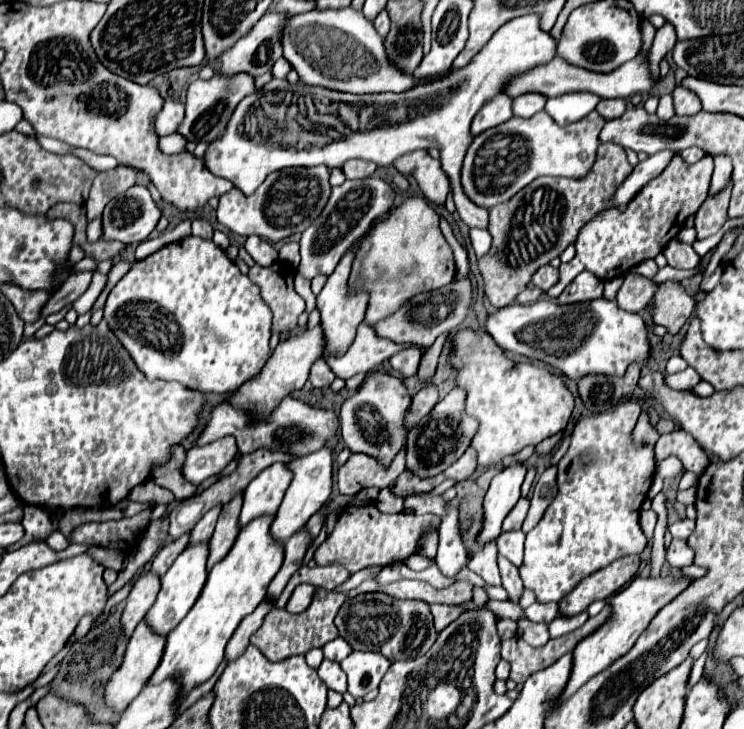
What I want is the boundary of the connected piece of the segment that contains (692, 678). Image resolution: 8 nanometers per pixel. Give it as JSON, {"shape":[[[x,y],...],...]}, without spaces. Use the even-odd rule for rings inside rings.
{"shape":[[[708,649],[693,663],[687,683],[687,695],[689,694],[691,687],[693,687],[693,685],[695,685],[702,678],[703,669],[705,666],[706,659],[708,657],[707,652]]]}

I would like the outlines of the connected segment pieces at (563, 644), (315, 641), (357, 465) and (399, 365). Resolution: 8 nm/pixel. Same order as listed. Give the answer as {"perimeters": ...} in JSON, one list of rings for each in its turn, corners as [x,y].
{"perimeters":[[[[609,605],[597,617],[591,617],[581,629],[577,629],[569,635],[563,635],[559,639],[551,639],[545,647],[539,647],[539,649],[527,645],[519,635],[515,635],[511,639],[503,639],[501,641],[501,657],[511,665],[509,679],[513,679],[517,685],[523,685],[529,675],[549,667],[563,653],[573,651],[575,645],[583,637],[593,633],[593,629],[597,629],[597,625],[603,625],[607,621],[607,617],[609,617]]],[[[317,589],[317,595],[313,597],[313,603],[309,605],[309,609],[299,615],[291,615],[291,613],[287,613],[287,609],[273,607],[273,613],[269,613],[269,617],[265,619],[261,629],[257,629],[257,633],[251,635],[251,643],[257,645],[257,649],[273,663],[283,661],[293,655],[305,655],[313,647],[323,647],[325,643],[333,641],[339,635],[333,619],[345,600],[346,596],[343,593]]],[[[353,453],[345,465],[339,467],[337,485],[341,495],[357,495],[365,487],[389,487],[405,469],[405,455],[397,457],[389,469],[381,469],[373,461],[373,457],[365,457],[363,453]]],[[[403,349],[399,353],[395,353],[391,359],[389,359],[389,365],[399,371],[401,375],[405,377],[411,377],[417,373],[419,369],[419,359],[421,359],[421,351],[419,349]]]]}

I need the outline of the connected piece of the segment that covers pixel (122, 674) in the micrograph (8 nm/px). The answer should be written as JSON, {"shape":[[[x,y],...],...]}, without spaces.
{"shape":[[[145,619],[137,625],[137,629],[133,631],[131,635],[131,641],[127,645],[127,651],[125,651],[125,659],[123,659],[123,665],[119,667],[119,671],[113,673],[107,689],[105,689],[105,701],[111,709],[115,711],[125,711],[127,705],[139,695],[139,691],[147,685],[151,673],[157,669],[157,665],[161,663],[161,657],[163,657],[163,649],[165,649],[165,635],[159,635],[155,633],[147,623]]]}

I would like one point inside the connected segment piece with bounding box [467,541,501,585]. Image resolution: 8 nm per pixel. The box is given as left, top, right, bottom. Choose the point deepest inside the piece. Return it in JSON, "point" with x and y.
{"point":[484,563]}

